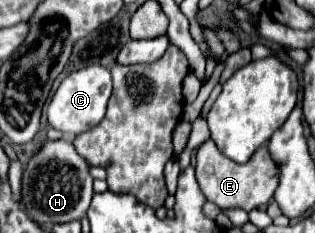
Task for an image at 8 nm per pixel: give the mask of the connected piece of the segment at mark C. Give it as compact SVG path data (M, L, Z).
M102 65L82 67L74 73L70 73L56 89L56 93L46 109L48 123L54 129L58 129L70 137L80 135L80 133L96 127L104 119L110 93L112 93L112 79L110 79L110 71L106 67L102 67Z

